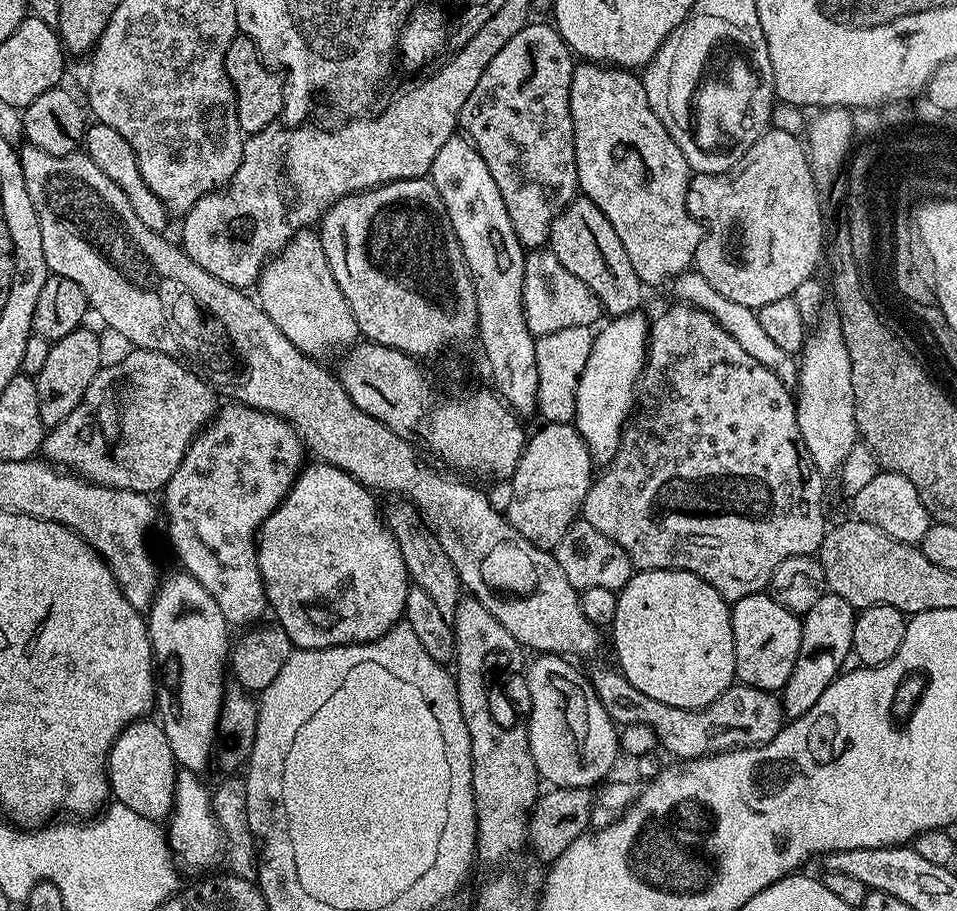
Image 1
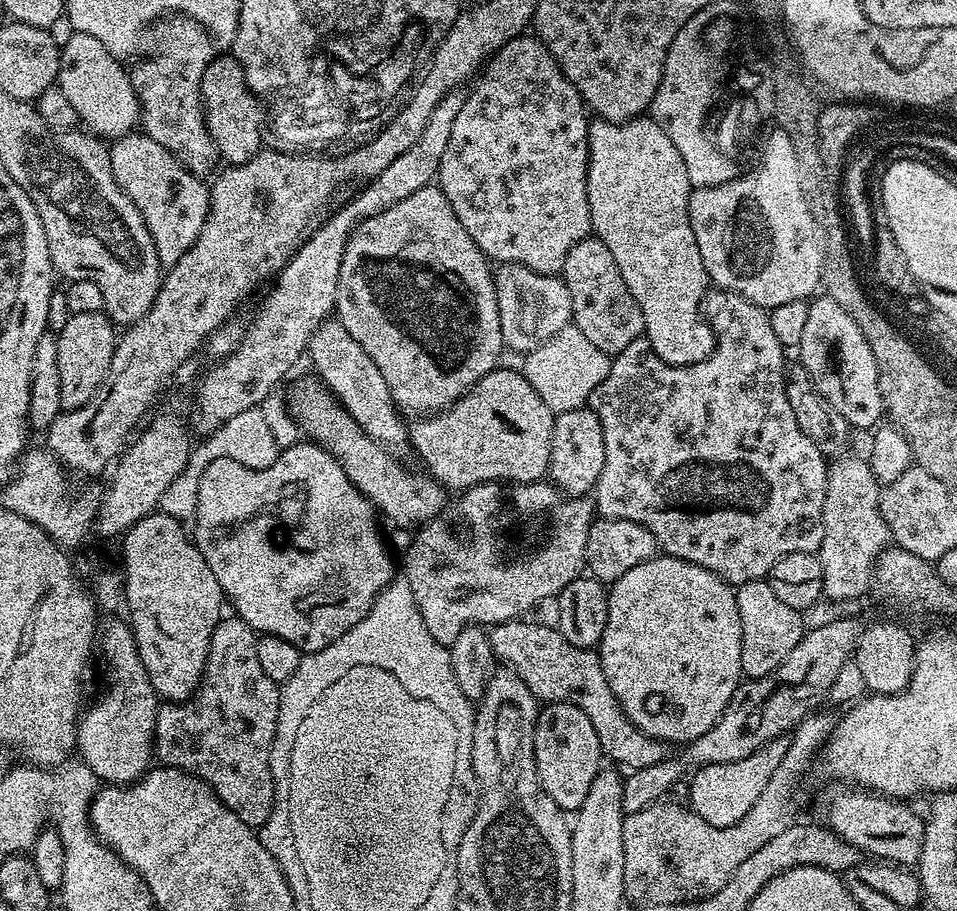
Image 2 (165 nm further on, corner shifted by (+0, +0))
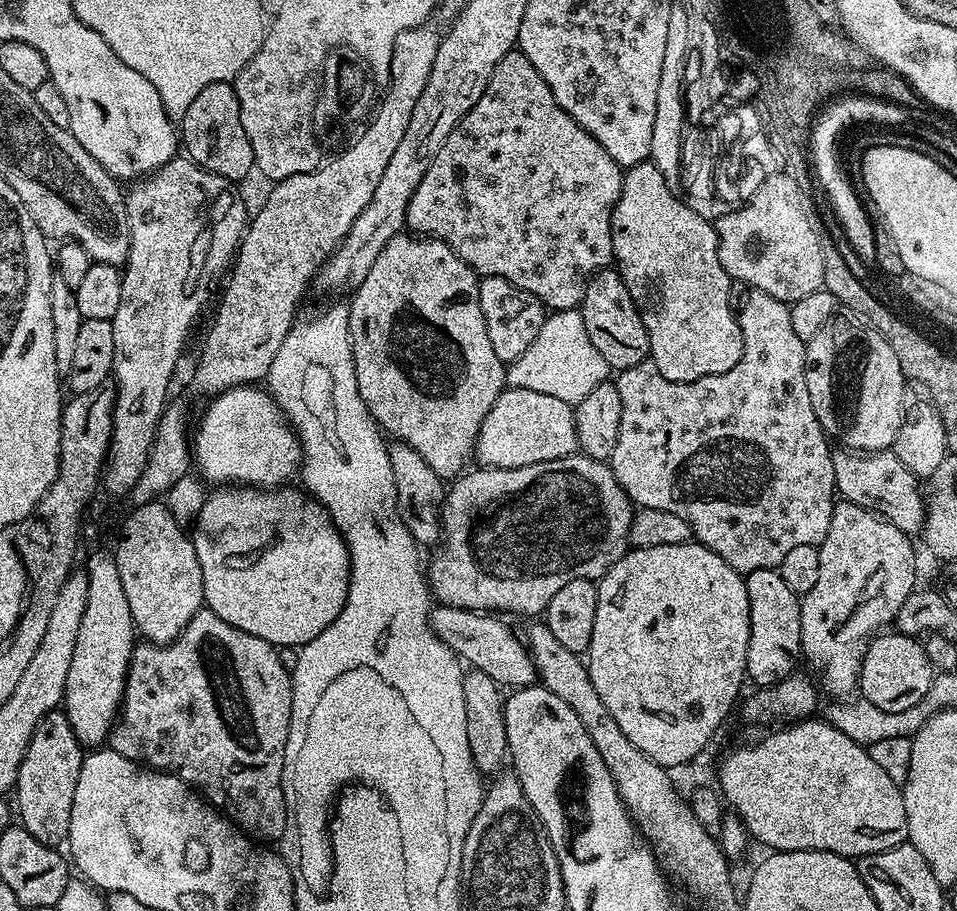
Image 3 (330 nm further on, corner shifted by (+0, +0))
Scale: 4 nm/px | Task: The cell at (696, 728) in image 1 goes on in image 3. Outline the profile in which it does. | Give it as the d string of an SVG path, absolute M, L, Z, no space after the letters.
M440 604L439 606L433 607L430 612L430 623L434 634L442 642L446 642L446 646L450 646L450 650L453 654L460 657L465 665L490 674L490 678L494 678L496 684L508 690L527 688L535 685L538 677L532 656L528 653L527 643L525 643L521 637L519 640L519 638L516 637L515 630L512 629L510 625L503 624L500 620L503 619L497 618L492 614L473 612L470 608L455 608L449 604Z

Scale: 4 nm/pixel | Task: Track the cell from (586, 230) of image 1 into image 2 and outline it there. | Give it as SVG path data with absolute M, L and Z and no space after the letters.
M589 238L575 244L564 259L562 279L570 290L572 324L582 330L598 350L615 354L644 335L642 310L638 310L634 294L630 294L626 282L622 282L622 274L618 274L618 265L610 250L606 250L606 242Z

